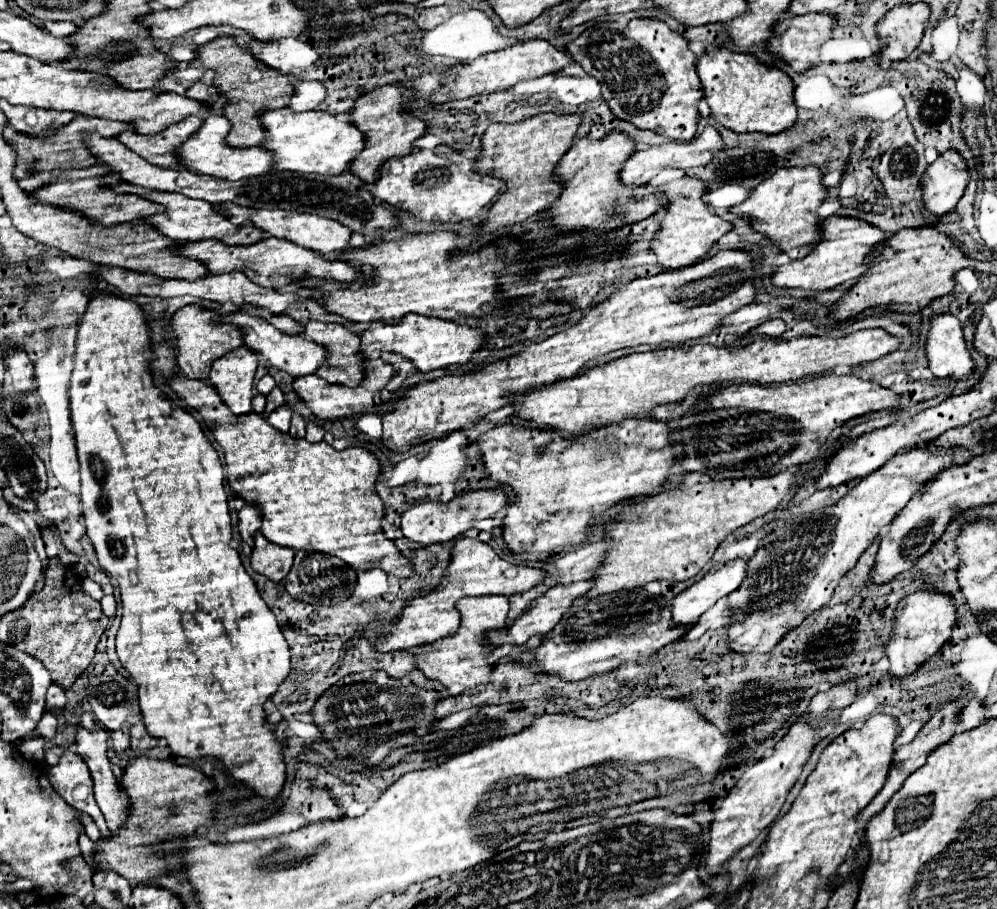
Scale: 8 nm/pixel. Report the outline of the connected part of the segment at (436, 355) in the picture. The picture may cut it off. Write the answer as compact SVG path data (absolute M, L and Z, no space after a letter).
M408 314L398 324L384 324L382 320L370 322L368 328L360 334L360 354L368 358L374 352L394 352L408 358L416 370L430 372L436 368L446 368L450 364L466 364L484 342L486 338L478 332L478 328L460 326L442 318Z

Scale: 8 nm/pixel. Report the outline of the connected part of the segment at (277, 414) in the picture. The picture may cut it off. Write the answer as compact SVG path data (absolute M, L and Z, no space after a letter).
M280 406L280 408L276 408L270 416L268 416L268 422L276 428L276 430L280 430L280 432L288 432L288 428L290 428L290 416L292 416L292 410L290 410L290 406Z

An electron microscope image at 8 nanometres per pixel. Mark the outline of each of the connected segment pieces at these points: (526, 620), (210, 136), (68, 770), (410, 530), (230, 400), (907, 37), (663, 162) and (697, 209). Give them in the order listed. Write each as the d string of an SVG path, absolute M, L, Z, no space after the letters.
M584 580L568 586L550 588L544 596L536 598L530 604L530 608L514 620L512 626L504 628L504 632L488 632L488 644L522 646L528 642L530 636L550 632L562 618L562 614L566 614L572 608L574 600L590 588L590 584L592 580Z
M220 114L208 116L202 122L202 126L198 128L198 132L188 136L188 140L184 140L184 144L180 144L176 148L180 168L188 170L188 172L194 172L194 174L222 178L222 180L242 180L242 178L258 176L258 174L264 174L264 172L272 170L272 154L270 152L266 152L260 146L228 148L224 144L224 138L228 136L228 132L230 132L230 122L224 116L220 116Z
M64 750L56 766L48 768L48 780L52 788L78 812L86 812L98 824L102 836L108 836L108 826L92 794L92 778L88 766L72 750Z
M502 490L464 492L464 494L458 494L454 500L446 502L446 504L442 504L442 502L422 502L422 504L416 504L416 506L408 508L400 516L400 530L408 540L418 542L422 546L442 544L442 542L450 542L456 536L464 534L466 530L474 528L476 522L480 522L484 518L494 518L494 514L500 508L504 508L506 504L508 504L508 498Z
M246 346L232 350L228 356L222 356L212 364L210 384L216 388L222 402L236 416L250 412L256 366L258 366L258 356Z
M922 2L894 6L876 24L880 38L880 58L888 62L906 60L922 40L924 22L930 16L930 8Z
M706 126L706 130L692 138L690 142L668 142L662 146L652 146L646 150L636 150L632 152L632 156L624 162L624 166L620 168L620 180L622 184L648 184L660 170L664 168L692 168L692 166L704 166L712 160L712 156L716 156L720 150L724 148L724 142L720 138L720 134L712 128Z
M684 176L680 180L662 184L660 192L668 198L668 206L666 206L666 218L662 220L660 228L656 230L650 252L656 254L658 264L664 266L666 270L678 270L678 268L686 268L686 266L694 264L706 252L710 252L710 248L716 244L716 240L720 236L724 236L726 232L732 230L732 226L726 220L722 220L720 216L716 216L714 212L710 212L708 204L702 200L706 188L700 180Z

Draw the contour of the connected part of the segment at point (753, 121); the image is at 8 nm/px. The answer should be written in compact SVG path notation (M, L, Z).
M726 48L706 52L698 58L698 74L704 86L704 98L712 110L712 116L736 134L762 132L778 134L788 130L796 122L794 82L778 68L766 68L750 54L736 54Z

